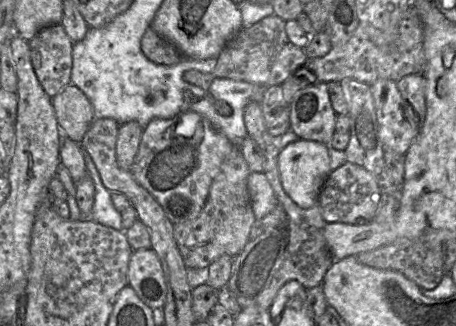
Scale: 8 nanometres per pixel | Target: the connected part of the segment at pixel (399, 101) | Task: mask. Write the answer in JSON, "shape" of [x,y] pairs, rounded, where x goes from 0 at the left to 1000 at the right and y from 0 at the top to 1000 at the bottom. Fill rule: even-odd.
{"shape":[[[831,242],[814,261],[814,279],[842,457],[888,475],[921,393],[904,328],[884,304],[868,255]]]}

